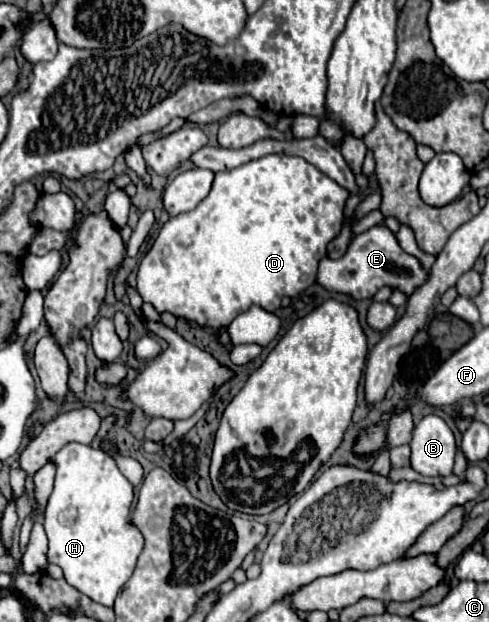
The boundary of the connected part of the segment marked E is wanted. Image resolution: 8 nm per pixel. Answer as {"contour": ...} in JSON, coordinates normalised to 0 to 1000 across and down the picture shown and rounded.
{"contour":[[[779,360],[779,363],[755,367],[742,376],[730,376],[714,389],[714,399],[697,415],[689,418],[661,415],[652,424],[648,453],[669,466],[714,473],[726,482],[738,482],[738,479],[767,476],[767,469],[783,460],[804,460],[836,476],[849,463],[857,463],[873,450],[873,444],[877,441],[861,428],[861,421],[849,412],[836,412],[832,405],[824,405],[808,376]]]}

